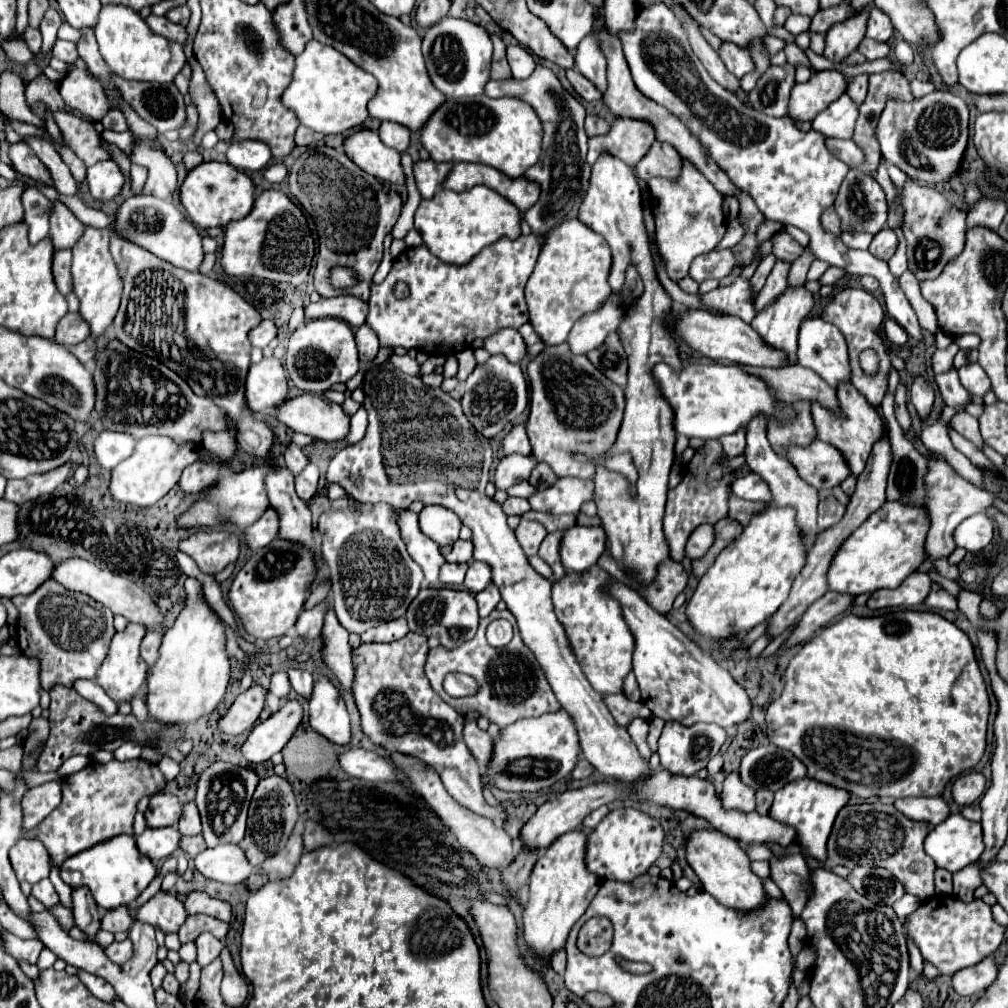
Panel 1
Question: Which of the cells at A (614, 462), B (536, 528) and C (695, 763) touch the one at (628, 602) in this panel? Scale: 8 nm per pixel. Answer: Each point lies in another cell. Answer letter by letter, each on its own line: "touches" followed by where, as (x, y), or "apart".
A: apart
B: apart
C: touches (698, 721)

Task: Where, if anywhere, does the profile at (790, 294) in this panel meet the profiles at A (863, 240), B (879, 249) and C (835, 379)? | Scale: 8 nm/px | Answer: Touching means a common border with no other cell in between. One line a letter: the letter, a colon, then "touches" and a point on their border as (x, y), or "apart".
A: apart
B: apart
C: touches (797, 337)

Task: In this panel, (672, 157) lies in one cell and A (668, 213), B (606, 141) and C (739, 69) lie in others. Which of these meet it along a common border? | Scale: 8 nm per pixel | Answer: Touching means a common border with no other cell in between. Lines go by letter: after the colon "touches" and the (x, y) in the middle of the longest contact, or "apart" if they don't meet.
A: touches (669, 177)
B: touches (645, 153)
C: apart

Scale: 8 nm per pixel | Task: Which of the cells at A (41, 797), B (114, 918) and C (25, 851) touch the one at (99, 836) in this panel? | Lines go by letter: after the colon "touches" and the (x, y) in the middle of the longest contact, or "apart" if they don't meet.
A: touches (51, 811)
B: apart
C: touches (42, 843)

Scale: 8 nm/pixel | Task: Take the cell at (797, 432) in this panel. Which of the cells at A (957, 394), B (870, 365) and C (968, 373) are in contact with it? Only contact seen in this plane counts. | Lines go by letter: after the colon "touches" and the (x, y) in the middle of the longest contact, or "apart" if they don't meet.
A: apart
B: apart
C: apart

